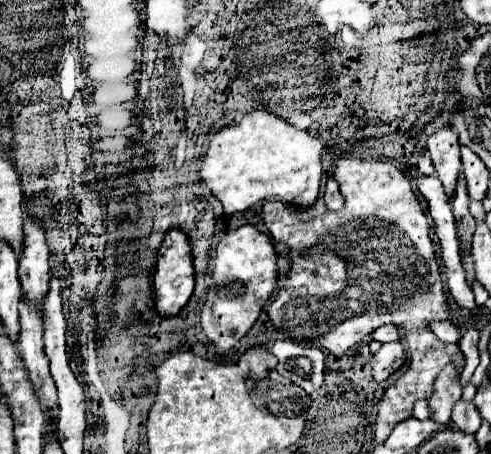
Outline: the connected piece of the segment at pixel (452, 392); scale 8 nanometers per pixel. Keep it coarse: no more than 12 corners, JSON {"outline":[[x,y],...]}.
{"outline":[[447,365],[435,379],[429,399],[431,419],[449,423],[461,399],[461,371]]}

